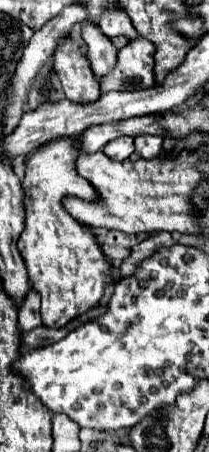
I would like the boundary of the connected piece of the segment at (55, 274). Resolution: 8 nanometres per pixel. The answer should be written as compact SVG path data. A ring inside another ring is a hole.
M55 139L43 149L35 149L25 161L25 231L19 237L17 249L25 261L31 287L41 295L41 321L45 327L59 329L67 321L93 309L103 297L105 285L111 283L111 263L105 261L105 253L91 233L83 231L83 225L75 221L61 205L61 199L75 195L87 201L95 201L97 193L75 171L75 157L79 155L77 139Z

